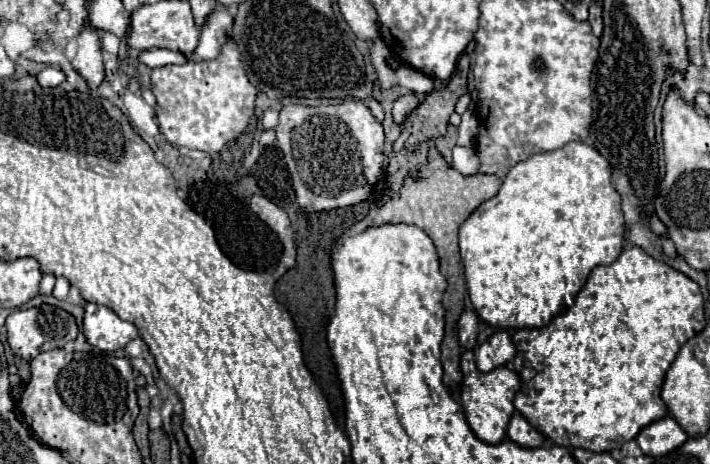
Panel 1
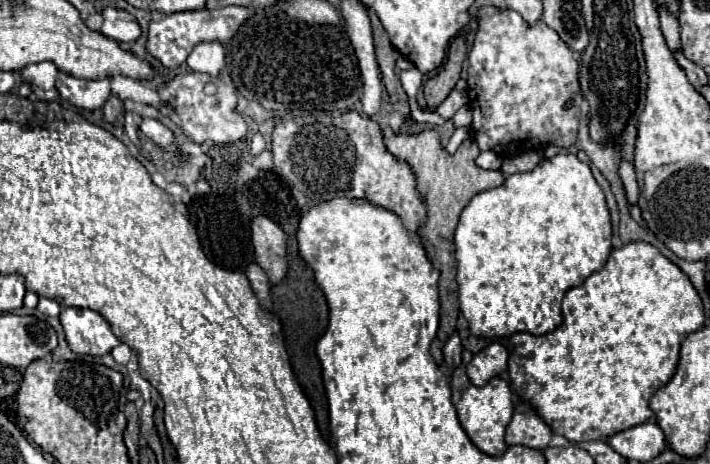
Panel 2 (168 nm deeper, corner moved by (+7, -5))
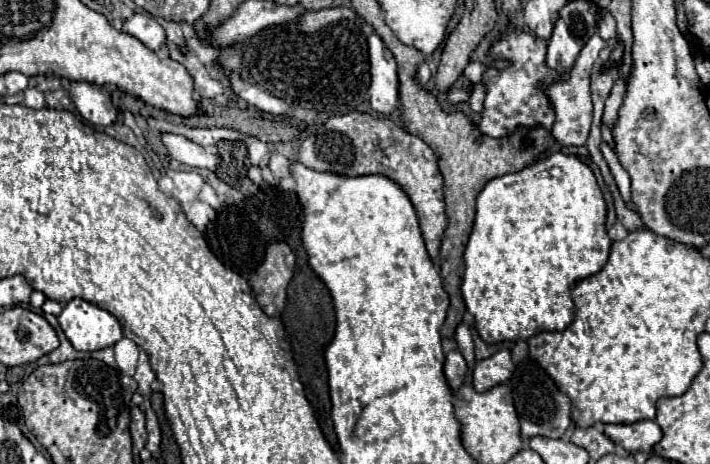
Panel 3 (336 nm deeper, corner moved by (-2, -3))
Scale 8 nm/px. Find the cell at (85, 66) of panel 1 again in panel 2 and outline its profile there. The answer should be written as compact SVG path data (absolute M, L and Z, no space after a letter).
M58 74L56 90L62 98L82 110L98 110L110 96L110 82L108 78L102 80L82 80L68 74Z

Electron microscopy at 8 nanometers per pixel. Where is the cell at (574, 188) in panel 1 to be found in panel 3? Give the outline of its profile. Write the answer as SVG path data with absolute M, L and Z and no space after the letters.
M556 151L547 160L523 168L515 174L505 174L487 182L477 196L477 212L469 244L465 248L463 298L467 310L475 316L475 328L487 344L529 338L545 330L565 330L575 306L571 300L573 286L597 274L609 260L611 238L607 236L607 204L595 180L593 170L577 156L565 156Z

